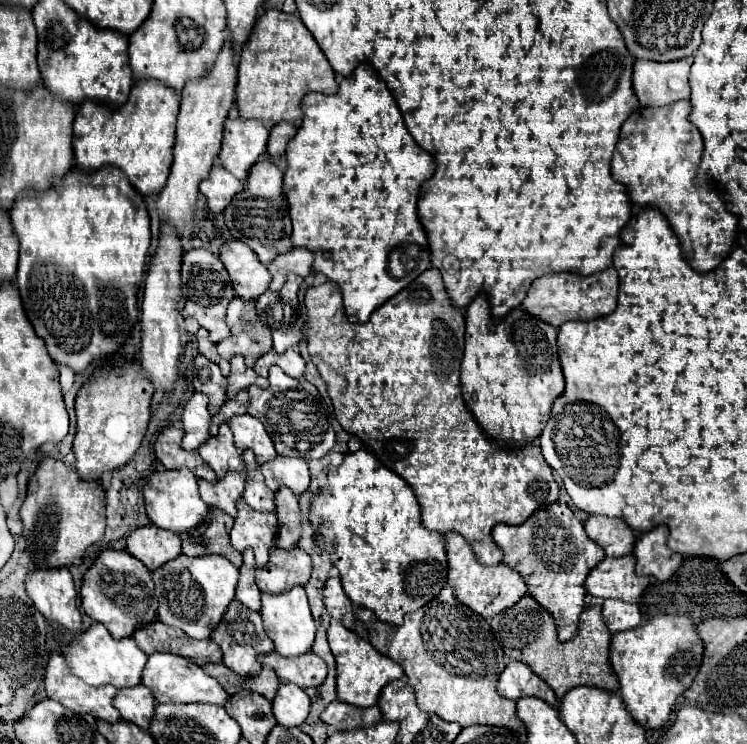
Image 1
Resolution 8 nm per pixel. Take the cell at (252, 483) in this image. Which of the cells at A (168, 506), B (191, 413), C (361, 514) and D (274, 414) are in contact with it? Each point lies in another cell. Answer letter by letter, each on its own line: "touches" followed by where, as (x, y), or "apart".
A: apart
B: apart
C: apart
D: apart

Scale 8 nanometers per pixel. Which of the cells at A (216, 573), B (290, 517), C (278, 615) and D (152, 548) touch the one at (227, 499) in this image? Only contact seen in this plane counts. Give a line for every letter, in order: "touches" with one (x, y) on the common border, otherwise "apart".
A: apart
B: apart
C: apart
D: apart

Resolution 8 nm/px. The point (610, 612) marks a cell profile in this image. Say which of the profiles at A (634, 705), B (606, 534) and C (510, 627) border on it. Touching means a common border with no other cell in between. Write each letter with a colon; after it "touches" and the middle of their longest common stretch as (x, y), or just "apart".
A: touches (630, 628)
B: apart
C: touches (605, 621)

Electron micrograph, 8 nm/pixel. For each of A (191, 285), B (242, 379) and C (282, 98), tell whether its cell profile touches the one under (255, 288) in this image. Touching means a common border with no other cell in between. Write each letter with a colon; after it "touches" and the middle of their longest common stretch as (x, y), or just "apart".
A: touches (228, 274)
B: apart
C: apart

